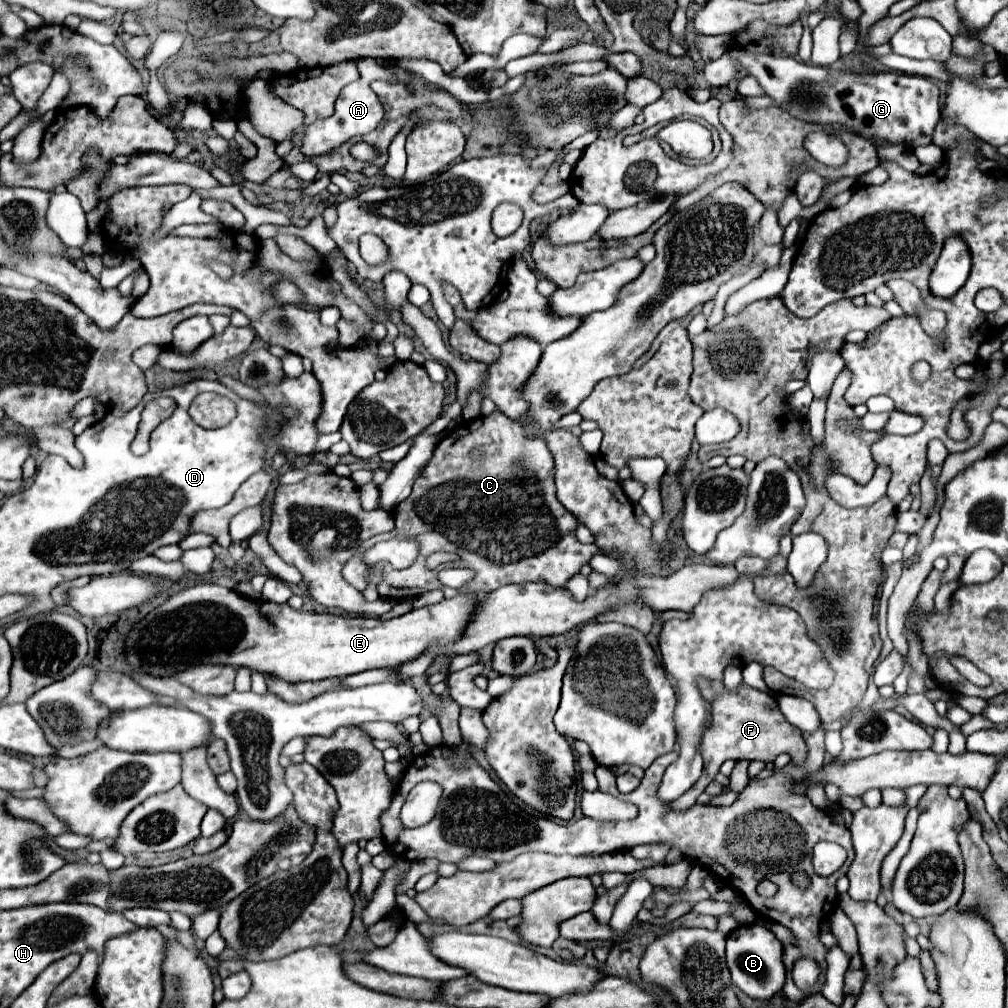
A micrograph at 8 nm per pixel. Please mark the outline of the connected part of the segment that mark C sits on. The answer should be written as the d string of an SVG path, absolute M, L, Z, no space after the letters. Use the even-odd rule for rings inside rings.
M495 410L491 416L475 418L473 422L461 422L461 426L453 428L445 440L437 446L433 458L417 478L413 486L413 494L397 506L397 524L393 532L373 536L365 544L361 544L355 552L355 556L345 564L345 580L355 586L357 590L367 588L367 566L361 562L361 554L375 544L377 540L393 538L397 532L413 536L419 542L419 558L413 566L405 570L383 570L383 584L379 584L379 594L383 598L399 598L409 596L421 596L427 590L435 590L441 586L437 578L437 570L425 568L425 558L431 552L457 552L461 556L461 562L457 566L475 570L475 578L465 584L461 592L489 592L497 586L505 584L521 584L521 582L549 582L553 586L565 586L565 582L581 570L583 564L591 560L593 554L599 554L597 546L581 544L575 538L575 528L579 522L557 502L555 496L555 482L553 482L553 456L549 454L549 448L541 438L527 438L523 436L525 430L521 422L509 422L499 410ZM481 446L485 450L485 458L473 462L471 450Z

